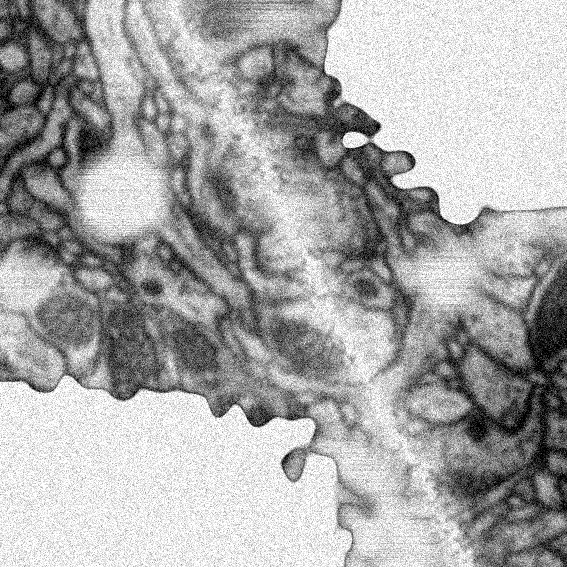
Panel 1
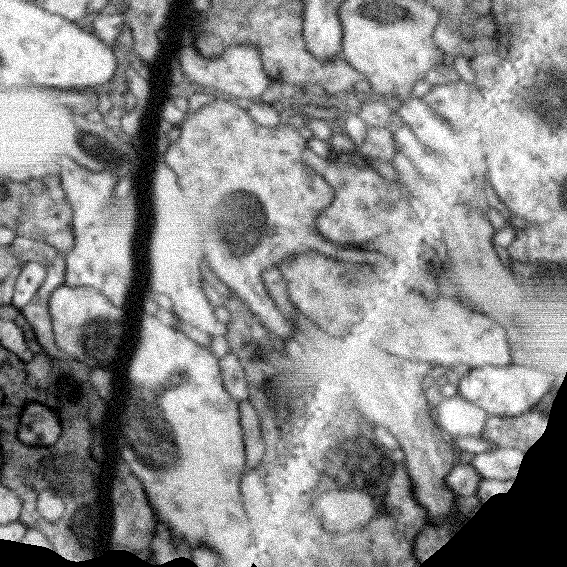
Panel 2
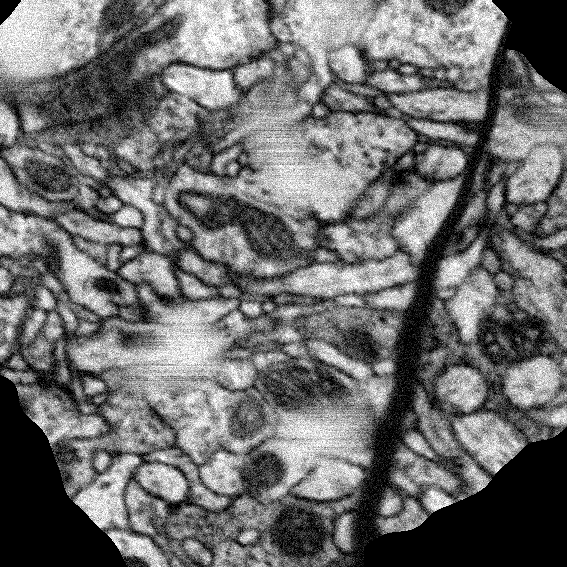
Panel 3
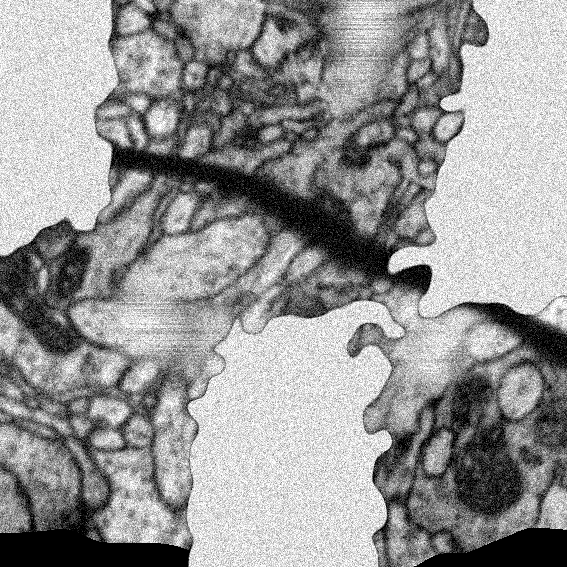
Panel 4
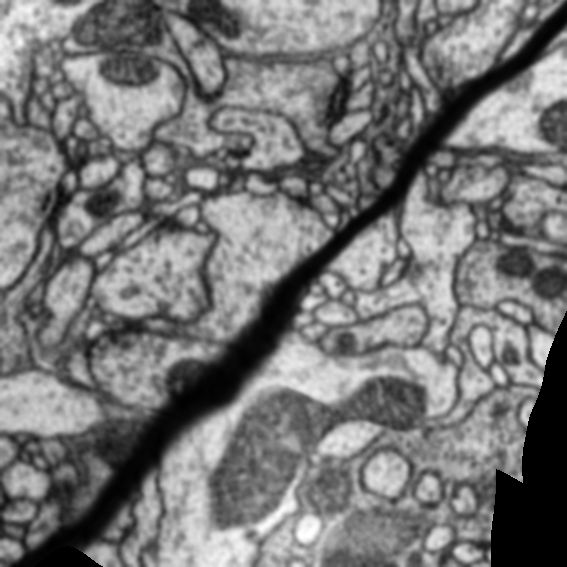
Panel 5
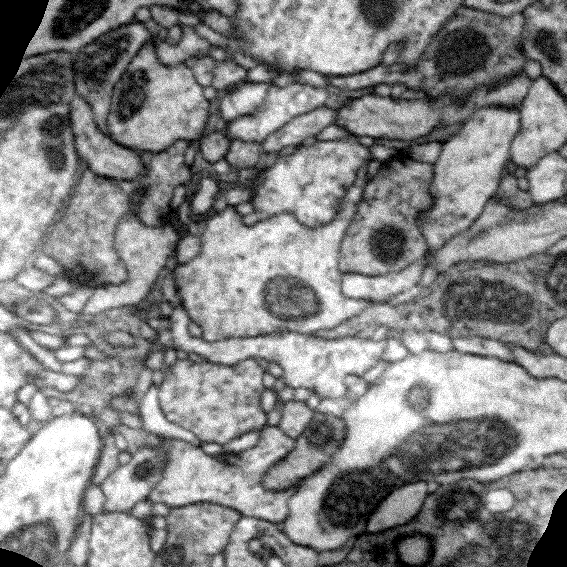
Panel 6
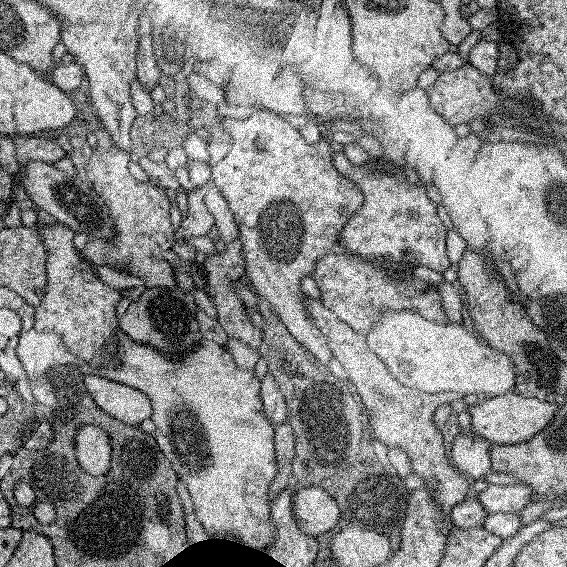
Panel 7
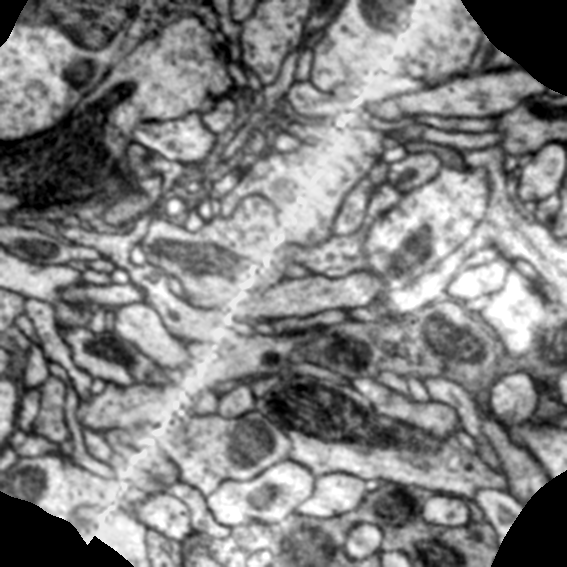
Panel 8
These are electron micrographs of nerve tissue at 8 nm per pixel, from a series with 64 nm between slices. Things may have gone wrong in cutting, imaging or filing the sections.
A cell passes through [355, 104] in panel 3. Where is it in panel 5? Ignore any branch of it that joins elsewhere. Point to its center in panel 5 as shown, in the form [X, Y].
[157, 189]

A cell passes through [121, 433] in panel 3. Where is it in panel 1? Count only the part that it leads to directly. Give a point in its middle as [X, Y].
[3, 229]

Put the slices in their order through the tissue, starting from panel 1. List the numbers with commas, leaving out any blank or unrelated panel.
1, 8, 3, 4, 7, 2, 6, 5

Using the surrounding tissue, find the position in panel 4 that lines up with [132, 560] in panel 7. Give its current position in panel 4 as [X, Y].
[460, 513]

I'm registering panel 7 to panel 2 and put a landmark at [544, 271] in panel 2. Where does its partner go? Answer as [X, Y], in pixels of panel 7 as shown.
[555, 299]

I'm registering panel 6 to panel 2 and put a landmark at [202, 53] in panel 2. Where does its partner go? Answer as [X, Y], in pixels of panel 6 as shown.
[120, 279]

